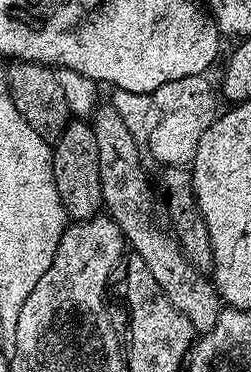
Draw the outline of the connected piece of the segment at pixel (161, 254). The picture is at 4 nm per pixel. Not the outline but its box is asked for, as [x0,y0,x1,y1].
[92,102,224,333]

